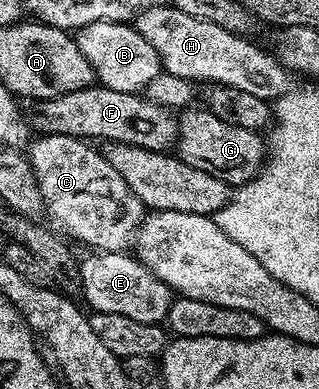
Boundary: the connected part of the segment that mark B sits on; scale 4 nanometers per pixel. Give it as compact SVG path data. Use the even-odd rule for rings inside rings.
M96 21L84 25L76 30L75 40L79 51L83 51L83 59L91 63L94 78L111 91L141 93L151 79L163 72L161 57L155 47L139 35L137 28L124 21Z

